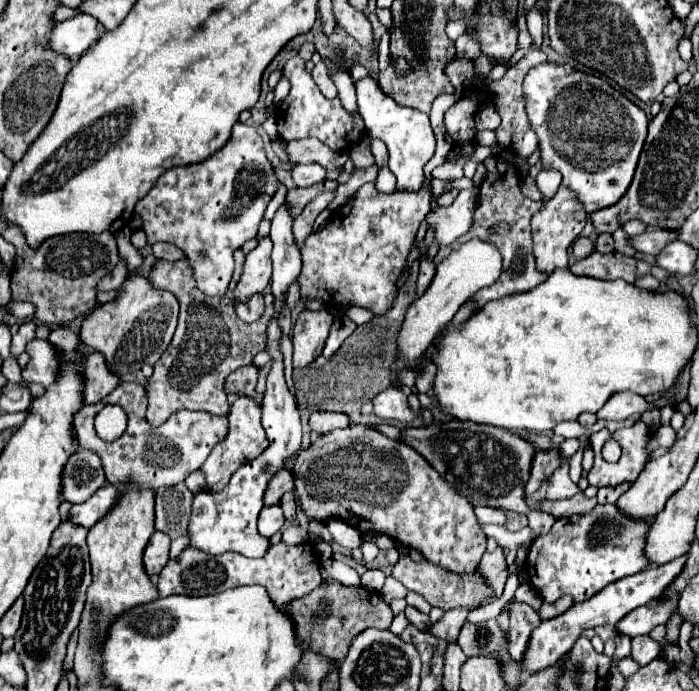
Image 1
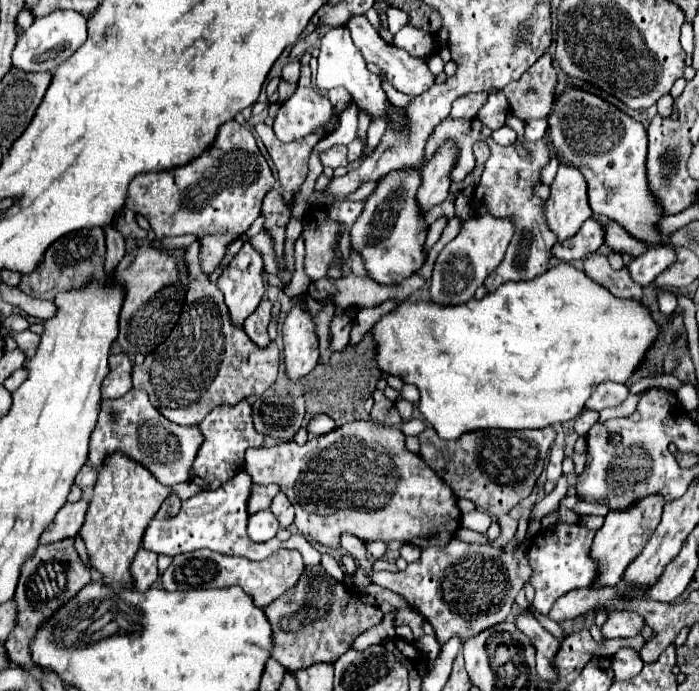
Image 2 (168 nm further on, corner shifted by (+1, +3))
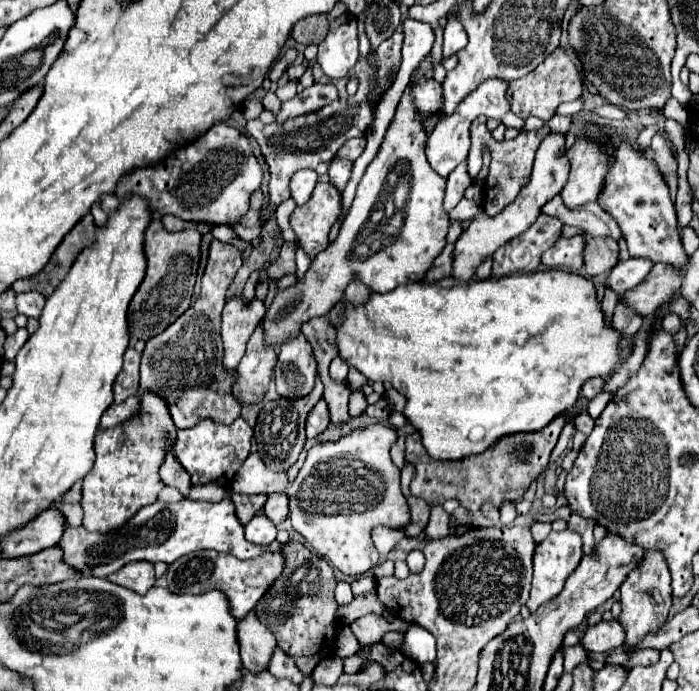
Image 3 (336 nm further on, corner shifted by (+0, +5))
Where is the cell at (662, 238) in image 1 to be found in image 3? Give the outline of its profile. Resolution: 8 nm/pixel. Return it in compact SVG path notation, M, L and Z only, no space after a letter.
M555 196L541 208L541 212L559 218L567 226L577 226L587 238L613 238L615 242L621 240L617 222L597 202L581 206L579 210L567 210L561 196Z

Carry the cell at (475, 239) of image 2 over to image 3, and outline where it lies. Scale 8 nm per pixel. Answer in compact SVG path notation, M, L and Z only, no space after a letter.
M551 132L541 142L541 146L537 150L531 180L527 186L523 186L521 194L511 204L507 204L497 216L489 216L483 210L479 210L477 216L473 216L473 220L469 222L469 226L463 230L463 234L459 236L459 240L455 242L455 248L453 248L453 274L451 274L451 278L471 280L485 258L493 256L497 248L505 246L507 240L513 240L515 236L523 234L531 226L531 222L535 222L535 218L541 212L541 206L561 192L561 188L567 182L567 176L569 176L569 162L565 158L565 136Z

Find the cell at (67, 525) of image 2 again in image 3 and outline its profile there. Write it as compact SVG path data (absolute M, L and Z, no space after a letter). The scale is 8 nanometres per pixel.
M57 506L45 510L35 522L29 522L25 530L15 530L15 534L3 538L3 558L29 556L55 546L63 536L65 524L67 520Z

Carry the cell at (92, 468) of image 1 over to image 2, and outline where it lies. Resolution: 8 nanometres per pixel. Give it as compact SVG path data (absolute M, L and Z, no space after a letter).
M88 464L80 470L80 474L76 476L76 484L82 488L82 490L92 490L94 488L94 482L96 482L96 470L90 468Z

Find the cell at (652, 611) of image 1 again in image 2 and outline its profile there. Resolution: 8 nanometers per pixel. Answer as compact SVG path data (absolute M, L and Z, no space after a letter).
M614 612L608 616L608 620L600 628L600 632L606 640L632 638L642 630L642 626L644 626L644 620L636 612Z

